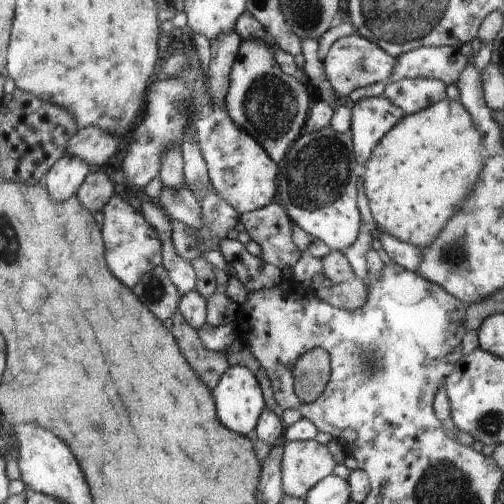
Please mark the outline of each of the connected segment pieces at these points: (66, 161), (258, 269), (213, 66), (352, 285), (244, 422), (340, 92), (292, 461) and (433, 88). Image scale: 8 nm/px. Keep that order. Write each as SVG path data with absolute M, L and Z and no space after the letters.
M65 153L49 168L43 182L52 200L64 202L70 196L77 195L91 171L92 167L82 158Z
M224 238L218 250L223 253L229 267L236 270L236 277L248 291L272 288L282 280L281 268L248 253L245 244L236 239Z
M230 30L223 36L210 40L211 58L208 81L212 102L216 106L225 104L226 90L228 90L228 82L231 80L232 64L235 64L241 43L241 36L235 30Z
M355 277L348 282L332 284L331 287L318 286L314 293L324 302L344 310L356 310L362 308L368 296L368 288L363 280Z
M229 365L211 393L215 397L215 408L218 410L219 420L242 436L253 436L258 426L259 416L263 414L264 408L267 408L256 376L246 366Z
M358 34L344 36L336 40L324 58L323 66L333 90L338 97L349 94L360 87L374 83L384 83L396 68L397 58L386 54L375 42Z
M315 439L286 442L281 464L282 492L304 499L326 476L332 475L336 465L326 445Z
M403 79L385 85L383 95L404 112L412 115L447 97L447 87L437 79Z

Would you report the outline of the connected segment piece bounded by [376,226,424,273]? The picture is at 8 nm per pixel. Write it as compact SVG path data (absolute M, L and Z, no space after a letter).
M376 226L376 230L379 232L378 240L380 240L382 248L388 254L391 262L412 273L419 272L424 248L398 241L398 238L394 238L388 232L382 232L382 228L378 228L378 226Z

